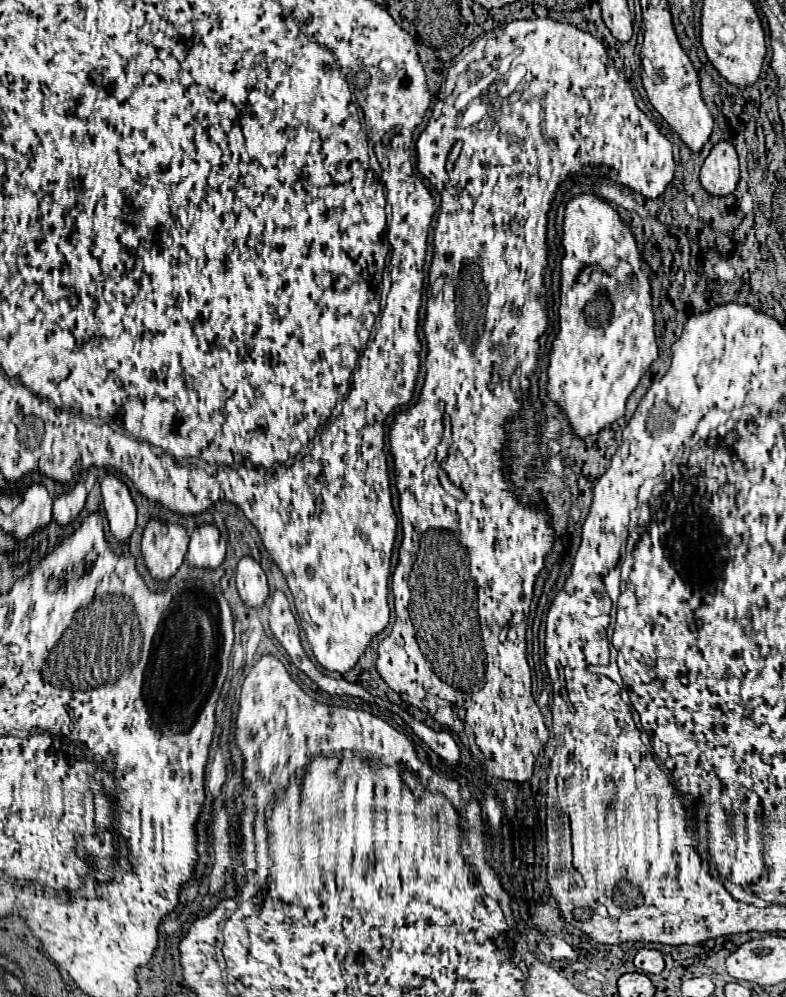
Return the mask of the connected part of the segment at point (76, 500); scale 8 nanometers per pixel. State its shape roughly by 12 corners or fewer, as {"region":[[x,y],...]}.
{"region":[[84,483],[54,499],[52,519],[72,523],[86,503]]}

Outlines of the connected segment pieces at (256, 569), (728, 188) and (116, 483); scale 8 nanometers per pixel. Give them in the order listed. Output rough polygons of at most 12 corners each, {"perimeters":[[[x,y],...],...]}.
{"perimeters":[[[252,557],[236,567],[236,585],[248,607],[268,597],[266,573]],[[718,141],[700,169],[710,195],[734,193],[740,171],[734,145]],[[114,475],[100,485],[110,531],[126,541],[136,527],[130,491]]]}

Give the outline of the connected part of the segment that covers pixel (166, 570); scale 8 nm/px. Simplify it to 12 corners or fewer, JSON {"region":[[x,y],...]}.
{"region":[[150,519],[142,555],[156,581],[188,551],[182,525]]}

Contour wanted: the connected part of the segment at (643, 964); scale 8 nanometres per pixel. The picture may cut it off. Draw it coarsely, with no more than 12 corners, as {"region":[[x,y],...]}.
{"region":[[642,949],[634,965],[646,975],[662,973],[664,957],[656,949]]}

